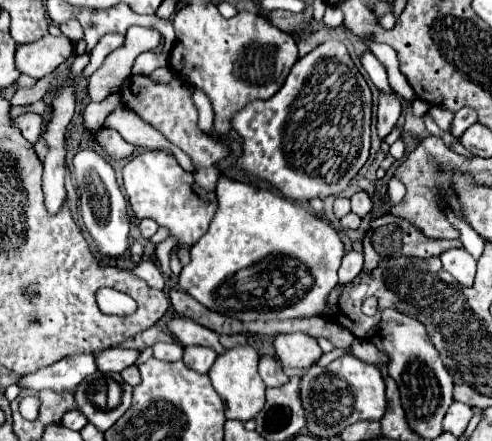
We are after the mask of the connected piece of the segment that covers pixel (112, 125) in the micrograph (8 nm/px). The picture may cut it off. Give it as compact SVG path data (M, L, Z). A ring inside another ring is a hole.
M125 105L119 107L119 109L115 109L115 111L107 117L105 123L103 123L103 127L109 127L109 129L119 131L121 137L123 137L127 143L131 143L131 145L137 147L137 151L169 149L169 151L177 157L177 161L179 161L179 165L181 165L183 169L187 169L187 171L191 173L195 169L195 166L191 163L191 159L189 159L181 149L177 149L175 145L167 143L167 139L165 139L157 129L153 129L149 123L145 123L135 111L131 111L131 109L125 107Z

